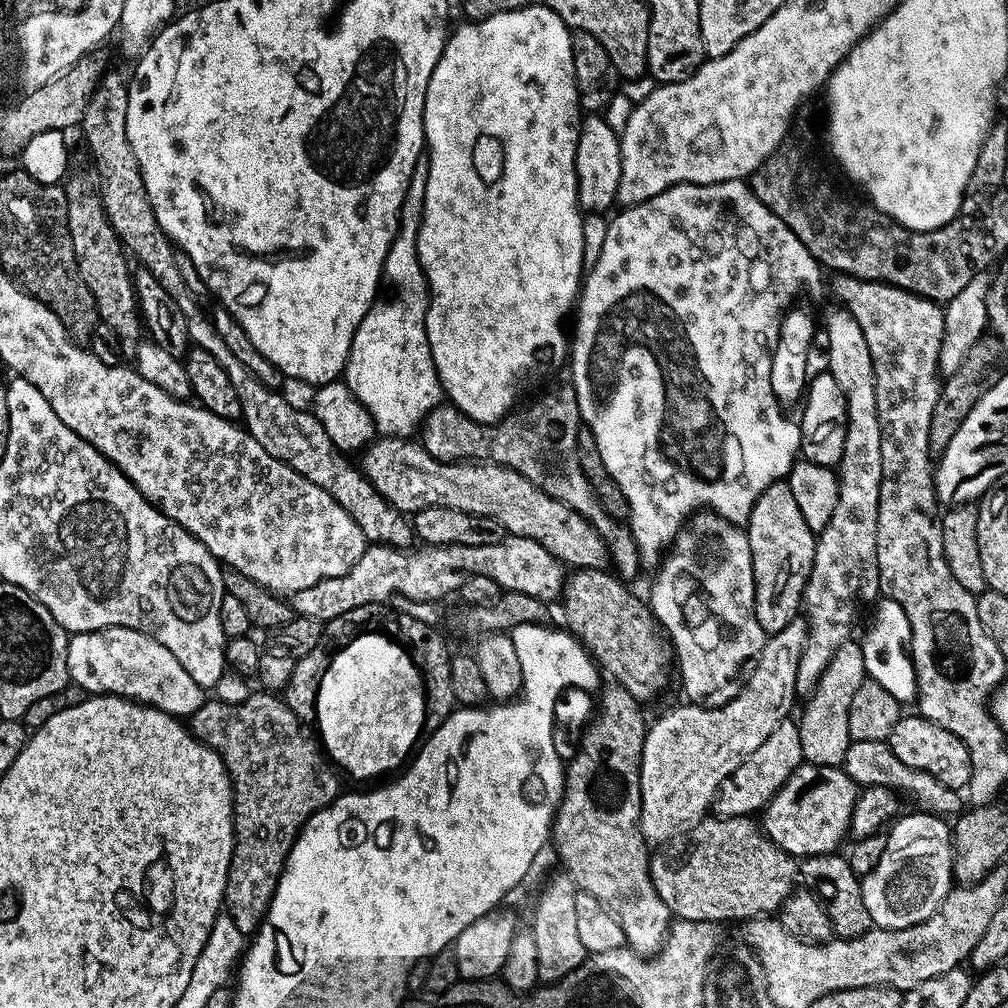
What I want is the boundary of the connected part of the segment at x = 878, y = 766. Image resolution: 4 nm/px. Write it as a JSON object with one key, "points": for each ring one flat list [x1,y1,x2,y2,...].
{"points":[[883,740,878,742,858,742,851,741,846,750,846,758,842,765,844,772,857,786,886,786,895,790,897,793,903,794,905,797,913,796,917,800,921,809,927,810,932,814,948,814,944,812,952,812,956,814,961,811,962,796,955,788,947,788,942,782,938,782,929,772,922,770,914,770,914,766,906,766,906,762,902,762,898,758,898,754,894,754,892,747]]}

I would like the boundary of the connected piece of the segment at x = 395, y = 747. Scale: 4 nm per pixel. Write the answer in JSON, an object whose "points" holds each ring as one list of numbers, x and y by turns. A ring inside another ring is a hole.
{"points":[[360,628,360,632,356,632,356,636,336,636,336,640,340,640,340,648,332,648,332,644,328,644,328,635,323,631,318,638,318,644,324,644,324,648,320,648,322,679,316,682,316,696,312,696,314,718,310,721,311,727,316,727,314,732,319,743,329,761,341,773,349,772,356,780,372,780,375,776,386,775,387,772,395,773,405,767,406,761,417,751,418,745,427,740,428,734,436,729,432,724,428,724,428,680,424,680,424,668,420,668,420,660,416,660,416,652,412,652,412,648,408,648,408,644,404,644,404,640,396,640,396,636,392,636,392,632,384,632,384,628,380,628,380,632,364,632,364,628],[336,652,344,652,344,660,340,660,340,656,336,656],[336,660,340,660,340,664,344,664,344,668,340,668,340,676,328,676,328,668,332,668,332,664,336,664]]}

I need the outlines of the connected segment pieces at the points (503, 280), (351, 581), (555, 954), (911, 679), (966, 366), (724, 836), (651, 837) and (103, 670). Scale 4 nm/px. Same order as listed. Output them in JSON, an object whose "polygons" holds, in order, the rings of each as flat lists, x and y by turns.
{"polygons":[[[533,2,528,8,510,10,502,14,494,14,490,18,479,22,464,22,460,29,453,31,444,42,444,49,438,58,438,66,434,66,434,74,430,74,430,82,426,90,426,102,424,103,424,143,426,145,426,155,428,158,428,177,426,178,426,198,424,199,424,212,420,216,420,229,418,230,418,262,424,271,424,277,428,279,428,313,424,329,426,338,430,342,430,354,434,358,436,373,440,379,440,386,443,395,447,397,451,404,462,414,466,414,471,420,477,420,480,424,495,424,496,421,504,419,509,412,517,407,516,399,520,396,520,387,527,380,544,380,551,372,556,372,560,367,565,367,566,357,570,352,570,340,564,337,564,315,573,311,578,300,578,293,582,288,582,277,585,275,584,267,584,243,582,242,582,230,584,229,584,216,578,207,576,199,576,147,580,137,580,125,582,123,582,109,574,78,574,58,572,57,573,33,568,25,554,14,554,10,545,8,543,3]],[[505,535,497,544,486,546,466,546,465,544,430,544,409,548,392,548,389,544,369,543,362,558,336,578,322,578,314,586,291,593,290,603,295,615,327,622,358,606,370,606,391,601,391,596,400,596,405,601,426,603,440,602,447,594,444,576,481,576,494,578,503,591,530,594,545,602,559,597,564,590,566,579,565,565,538,542,521,536]],[[567,871,560,873,540,892,536,909,532,912,532,928,530,935,538,946,538,976,541,981,555,982,570,974,579,964,583,964,586,953,582,946,582,938,578,934,576,918,576,883]],[[887,598,881,599,875,608,876,617,873,618,864,640,859,641,867,679,878,682,878,686,883,686,890,694,894,694,894,698,898,701,915,701,916,671,912,665,910,651,912,646,910,618,906,618,906,610,902,610,898,602]],[[985,334,978,342,974,342,962,366,958,366,958,370,954,370,954,374,947,376,941,383,938,406,934,406,934,414,930,418,929,452,939,454,946,450,946,446,950,446,950,438,958,434,958,426,966,422,970,410,974,410,976,403,1000,381,1002,375,1000,359,1005,359,1005,356,999,339,995,335]],[[752,816,708,819,701,819,691,829,692,841,685,846,681,856,664,856,661,860,651,861,652,881,658,890,658,898,666,902,673,917,682,920,743,921,745,918,779,913,783,909,784,900,798,884,798,864,794,857,778,847,757,821,755,824]],[[797,622,786,626,786,630,769,635,764,641,764,649,755,657,756,669,748,676,748,681,737,691,733,700,728,700,720,708,701,708,698,704,684,702,681,708,660,716,647,725,640,759,640,829,649,845,664,844,671,836,676,836,684,827,695,825,713,807,720,783,732,775,742,763,783,720,789,719,792,703,798,699,796,679,798,662,802,658,804,644,808,641,808,629]],[[103,628,102,630,94,630,93,632,75,633,68,641,66,662,68,663,69,681,82,686,88,693,123,696,126,700,137,700,140,704,149,704,151,708,157,708,177,718,191,718,198,710,198,706,202,706,206,699,205,689,200,688,198,682,194,682,194,678,190,678,190,674,186,674,186,670,182,670,182,662,178,662,178,658,174,658,174,654,170,654,170,650,166,650,166,646,162,646,162,642,158,642,154,637,147,636,146,633,139,632,133,628]]]}

